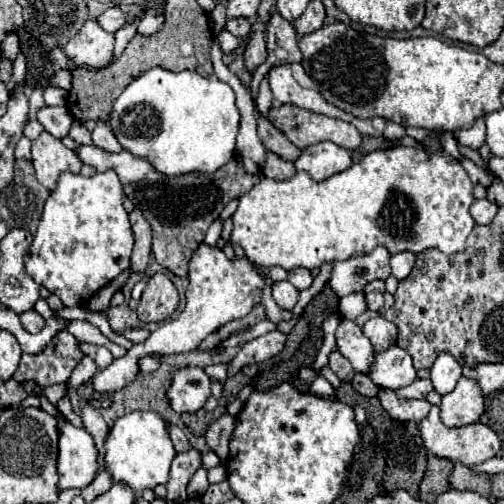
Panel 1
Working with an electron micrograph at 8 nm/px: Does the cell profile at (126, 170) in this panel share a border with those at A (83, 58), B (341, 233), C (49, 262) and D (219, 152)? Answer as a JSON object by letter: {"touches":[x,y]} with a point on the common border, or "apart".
{"A":"apart","B":{"touches":[246,191]},"C":{"touches":[114,172]},"D":{"touches":[180,173]}}

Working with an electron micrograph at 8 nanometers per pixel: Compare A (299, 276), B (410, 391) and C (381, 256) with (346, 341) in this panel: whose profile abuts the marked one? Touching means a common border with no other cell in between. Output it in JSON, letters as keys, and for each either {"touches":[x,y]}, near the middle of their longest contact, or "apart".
{"A":"apart","B":"apart","C":"apart"}

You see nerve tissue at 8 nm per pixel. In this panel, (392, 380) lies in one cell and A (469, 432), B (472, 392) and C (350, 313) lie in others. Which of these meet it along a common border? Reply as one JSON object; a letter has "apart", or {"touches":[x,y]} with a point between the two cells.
{"A":"apart","B":"apart","C":"apart"}

